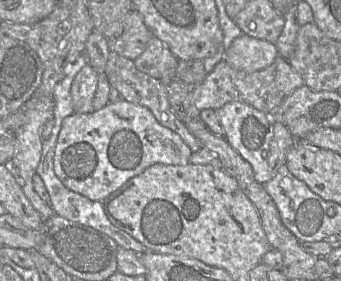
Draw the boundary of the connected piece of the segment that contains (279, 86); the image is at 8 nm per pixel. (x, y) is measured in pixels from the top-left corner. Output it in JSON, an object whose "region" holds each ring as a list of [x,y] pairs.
{"region":[[[278,56],[267,68],[247,73],[235,68],[224,59],[207,74],[203,83],[196,90],[193,100],[198,111],[218,110],[229,102],[242,102],[265,113],[273,112],[283,100],[296,89],[304,86],[302,76],[296,72],[288,60]]]}

